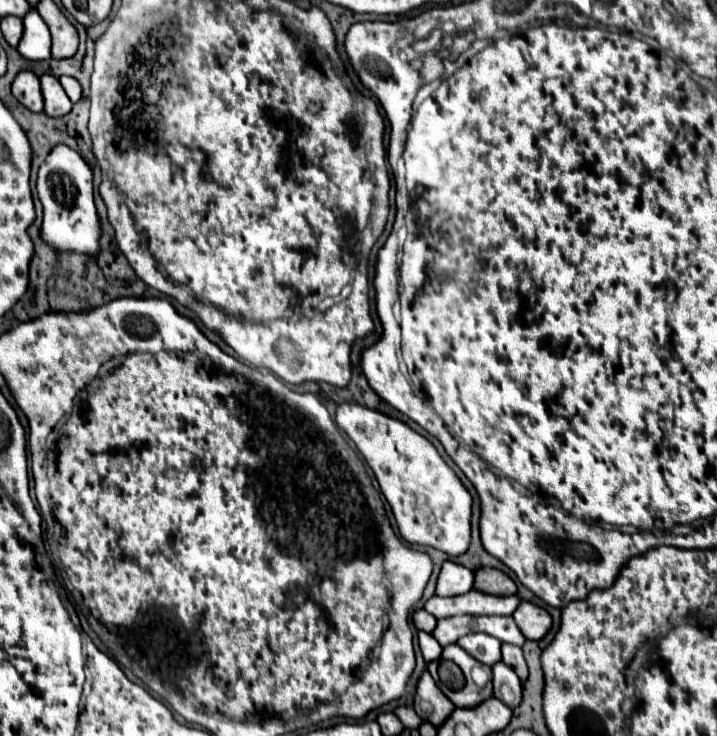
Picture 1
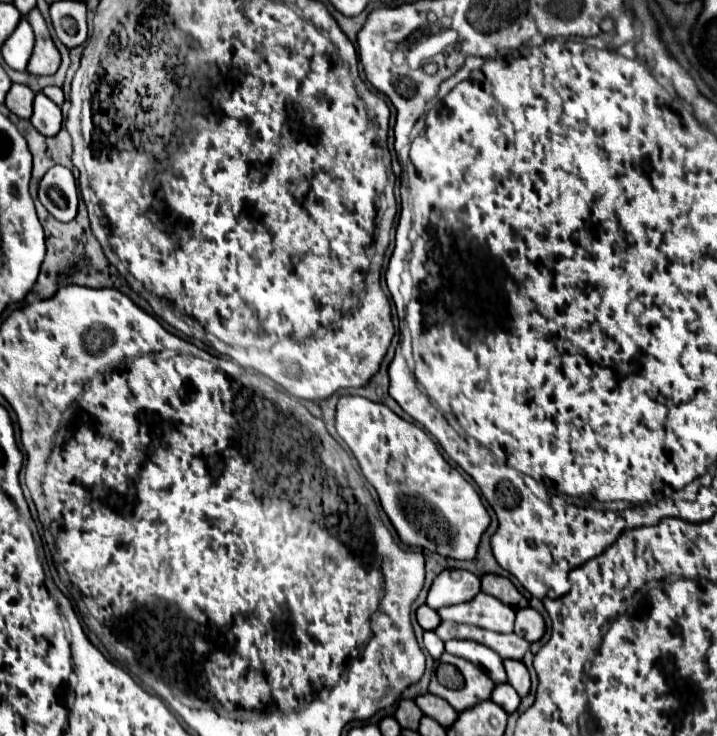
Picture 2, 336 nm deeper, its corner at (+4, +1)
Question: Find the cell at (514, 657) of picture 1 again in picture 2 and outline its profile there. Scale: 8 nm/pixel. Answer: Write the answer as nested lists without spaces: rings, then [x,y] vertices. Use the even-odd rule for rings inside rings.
[[[504,660],[504,666],[510,686],[518,692],[518,696],[524,698],[530,692],[530,674],[526,666],[520,660]]]

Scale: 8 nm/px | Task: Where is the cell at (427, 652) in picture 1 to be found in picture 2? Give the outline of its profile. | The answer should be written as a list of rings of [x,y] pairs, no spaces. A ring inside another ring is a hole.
[[[432,630],[424,632],[424,646],[426,646],[426,650],[432,654],[434,660],[438,660],[438,658],[442,656],[442,652],[444,652],[444,642],[442,642]]]

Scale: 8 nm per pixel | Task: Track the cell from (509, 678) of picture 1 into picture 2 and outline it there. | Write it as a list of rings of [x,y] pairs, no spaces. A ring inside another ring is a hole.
[[[506,682],[506,684],[498,684],[498,686],[494,688],[492,700],[494,700],[500,708],[504,708],[508,714],[512,714],[512,712],[518,708],[518,704],[520,704],[520,696],[516,694],[516,690],[514,690],[508,682]]]

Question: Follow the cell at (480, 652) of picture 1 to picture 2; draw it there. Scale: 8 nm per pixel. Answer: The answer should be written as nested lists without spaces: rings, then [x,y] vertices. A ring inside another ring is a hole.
[[[448,640],[446,652],[460,656],[460,658],[472,662],[474,666],[482,668],[496,684],[506,682],[502,658],[494,650],[486,648],[484,644],[478,644],[478,642],[472,642],[472,640]]]

